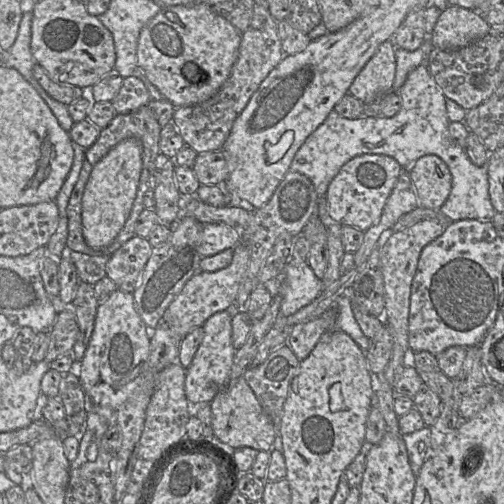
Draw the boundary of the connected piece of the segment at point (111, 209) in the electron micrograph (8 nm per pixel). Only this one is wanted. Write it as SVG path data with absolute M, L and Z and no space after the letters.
M128 138L113 147L92 167L82 197L82 230L87 245L100 250L113 242L128 219L139 185L142 168L142 146L139 140Z

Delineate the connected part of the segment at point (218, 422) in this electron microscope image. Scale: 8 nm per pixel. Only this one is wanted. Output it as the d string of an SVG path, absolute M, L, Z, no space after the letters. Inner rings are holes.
M245 379L229 382L211 402L214 436L233 448L251 447L259 451L271 451L276 436L276 425L265 412Z

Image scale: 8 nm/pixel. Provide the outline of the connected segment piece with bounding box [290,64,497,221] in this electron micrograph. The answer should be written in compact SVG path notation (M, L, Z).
M425 64L414 68L397 92L401 108L393 117L369 117L348 119L332 110L325 121L312 132L296 152L290 171L299 172L310 179L319 198L325 196L328 186L344 164L363 154L381 154L395 159L409 171L417 159L425 155L438 156L451 174L451 191L439 208L451 221L476 219L490 221L497 213L488 193L487 164L474 165L464 148L451 138L445 100L442 90L429 73Z

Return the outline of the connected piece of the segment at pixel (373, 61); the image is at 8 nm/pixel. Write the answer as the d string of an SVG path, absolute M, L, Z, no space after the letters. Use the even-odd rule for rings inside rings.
M391 39L383 42L357 74L348 93L362 103L373 103L392 91L396 72L394 50Z

